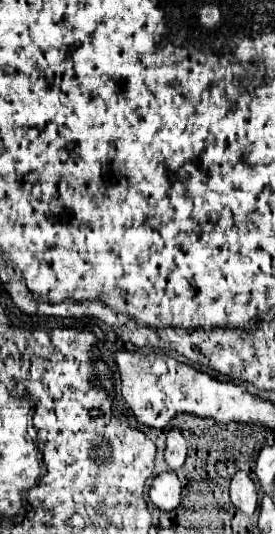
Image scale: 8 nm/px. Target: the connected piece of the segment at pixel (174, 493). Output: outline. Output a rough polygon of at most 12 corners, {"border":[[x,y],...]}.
{"border":[[175,472],[153,478],[149,496],[165,512],[179,506],[181,482]]}

